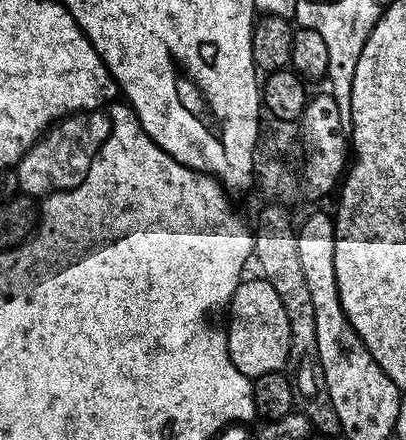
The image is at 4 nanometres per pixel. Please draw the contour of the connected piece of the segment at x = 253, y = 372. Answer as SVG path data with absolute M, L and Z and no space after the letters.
M265 277L257 278L243 278L228 301L230 324L226 327L226 339L224 335L224 346L232 365L236 365L239 373L247 375L252 381L270 371L281 372L292 350L290 322L285 316L280 296Z

